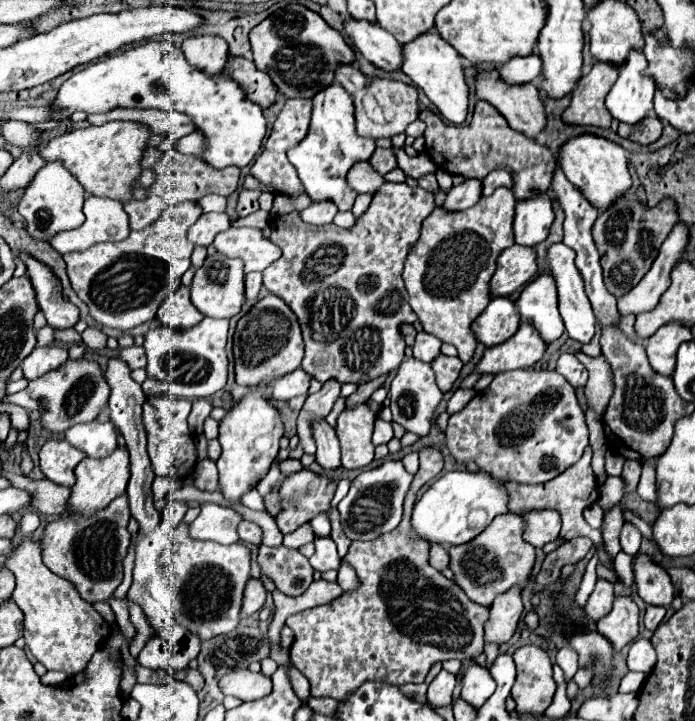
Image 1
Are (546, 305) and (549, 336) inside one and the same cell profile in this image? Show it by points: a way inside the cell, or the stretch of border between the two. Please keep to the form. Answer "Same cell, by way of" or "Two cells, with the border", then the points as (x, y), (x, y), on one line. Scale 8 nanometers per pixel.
Same cell, by way of (548, 321)

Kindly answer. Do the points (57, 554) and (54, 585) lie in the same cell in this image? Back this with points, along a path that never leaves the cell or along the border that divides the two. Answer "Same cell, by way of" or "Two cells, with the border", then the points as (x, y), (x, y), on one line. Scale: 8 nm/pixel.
Two cells, with the border (41, 540), (43, 541), (42, 556), (44, 564), (54, 574), (72, 583), (78, 594), (80, 594), (81, 599), (95, 605)

